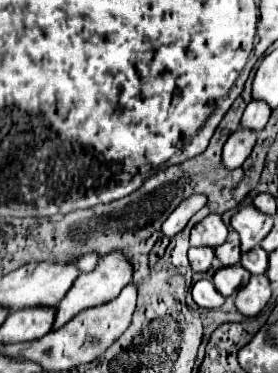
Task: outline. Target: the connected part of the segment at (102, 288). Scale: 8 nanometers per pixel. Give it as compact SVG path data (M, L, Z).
M112 251L112 253L104 255L104 257L100 257L96 269L90 271L90 273L82 273L82 275L74 281L74 285L70 287L70 291L66 293L66 299L62 299L62 303L58 303L58 315L56 315L54 329L58 329L58 327L62 327L64 323L68 323L68 321L70 321L74 315L78 315L82 309L94 307L94 305L102 305L102 303L114 299L114 297L122 291L122 287L124 287L126 283L130 283L132 273L134 273L132 261L130 261L130 257L128 257L124 251Z

